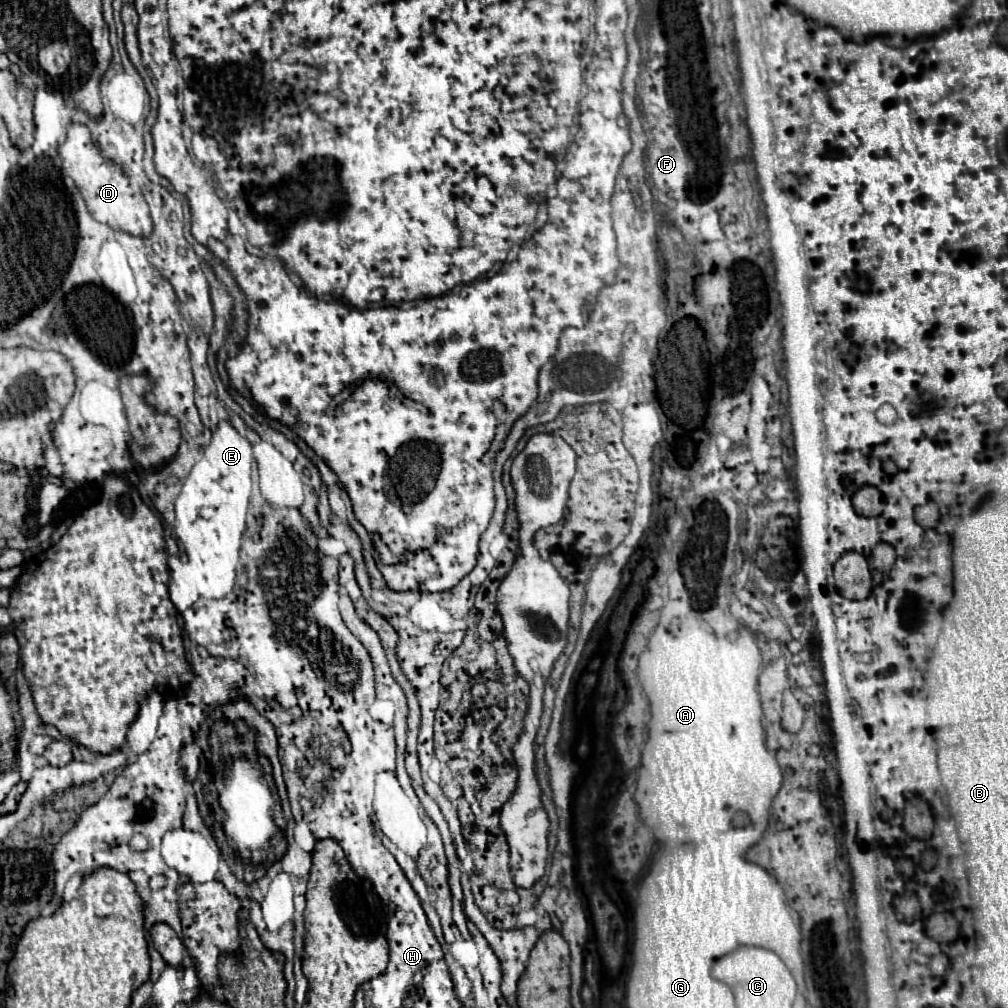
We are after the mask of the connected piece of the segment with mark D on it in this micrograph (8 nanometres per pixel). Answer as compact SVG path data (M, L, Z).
M74 123L68 129L68 139L60 149L60 159L64 171L74 179L78 191L82 193L82 199L88 205L90 215L96 221L106 223L112 229L124 231L134 237L148 237L152 233L152 217L138 183L126 177L118 165L102 159L100 151L90 139L90 131L84 125Z

